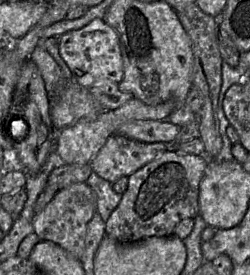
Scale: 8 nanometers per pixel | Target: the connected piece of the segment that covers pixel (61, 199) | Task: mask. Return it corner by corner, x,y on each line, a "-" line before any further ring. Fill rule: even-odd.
75,183
59,190
46,207
34,217
34,234
40,240
51,241
77,259
81,259
85,250
87,224
97,212
96,194
86,183

